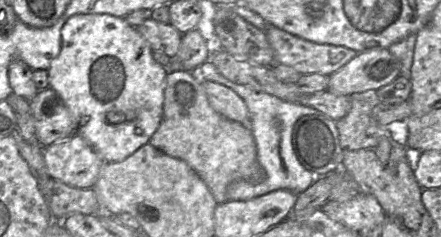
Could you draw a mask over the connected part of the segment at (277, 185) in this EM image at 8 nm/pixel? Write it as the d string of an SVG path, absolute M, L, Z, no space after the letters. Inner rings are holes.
M211 61L205 62L197 69L197 77L201 81L223 85L243 99L249 111L249 126L257 147L257 159L266 174L264 181L258 184L251 184L244 180L230 184L227 189L228 201L248 201L281 189L299 195L316 181L316 177L303 167L295 155L292 146L292 134L294 125L299 118L313 115L318 111L299 102L285 101L273 95L256 91L246 85L234 83L221 75ZM278 120L281 121L280 129L277 127Z

